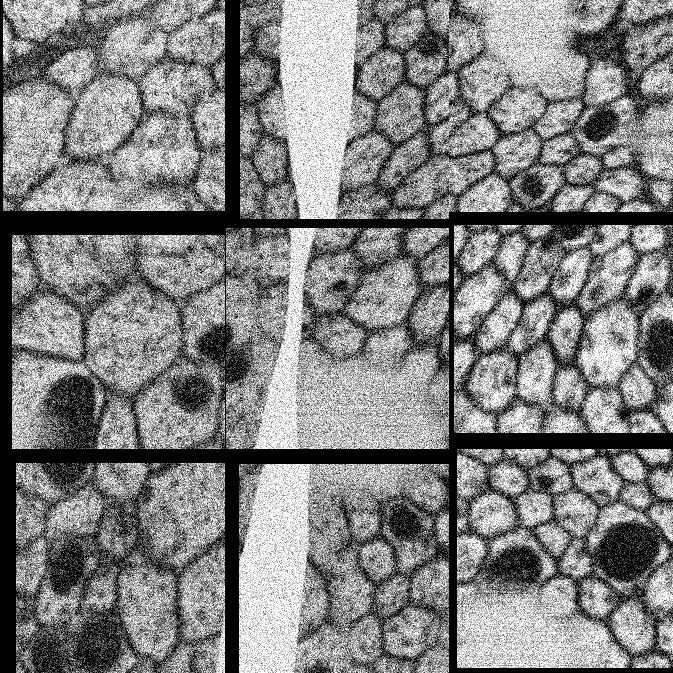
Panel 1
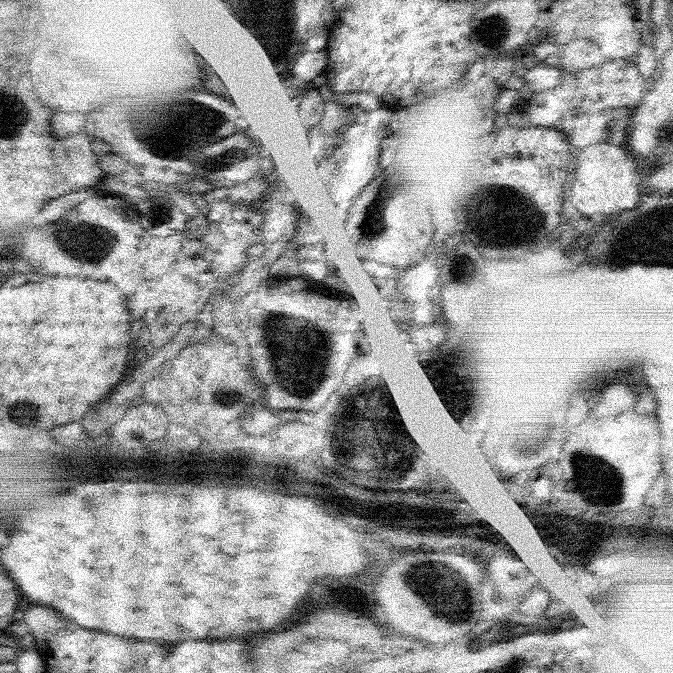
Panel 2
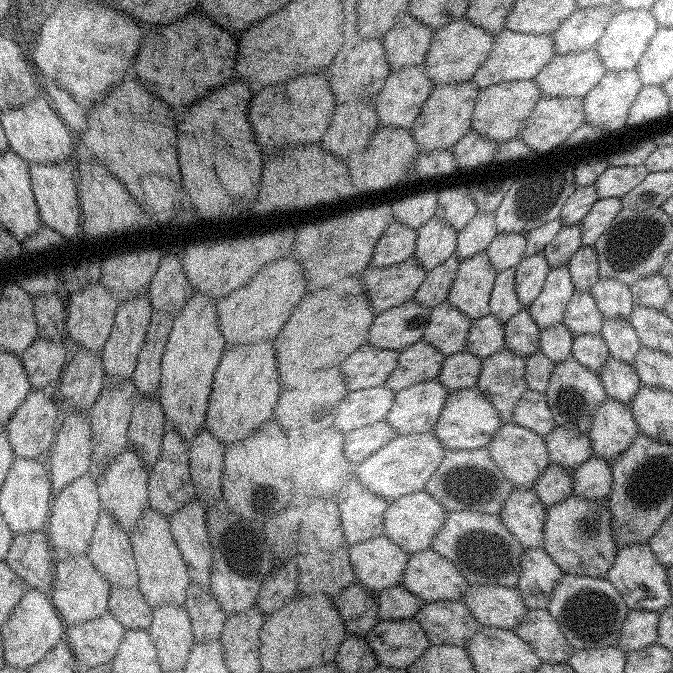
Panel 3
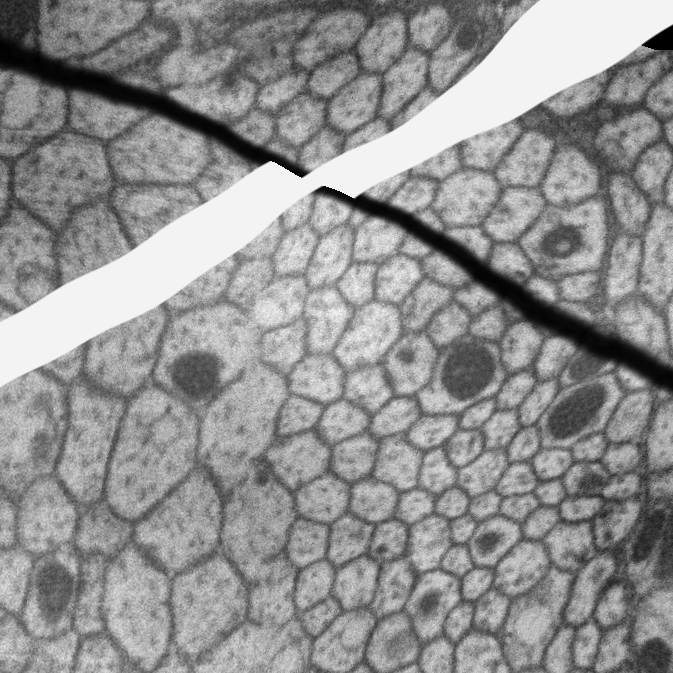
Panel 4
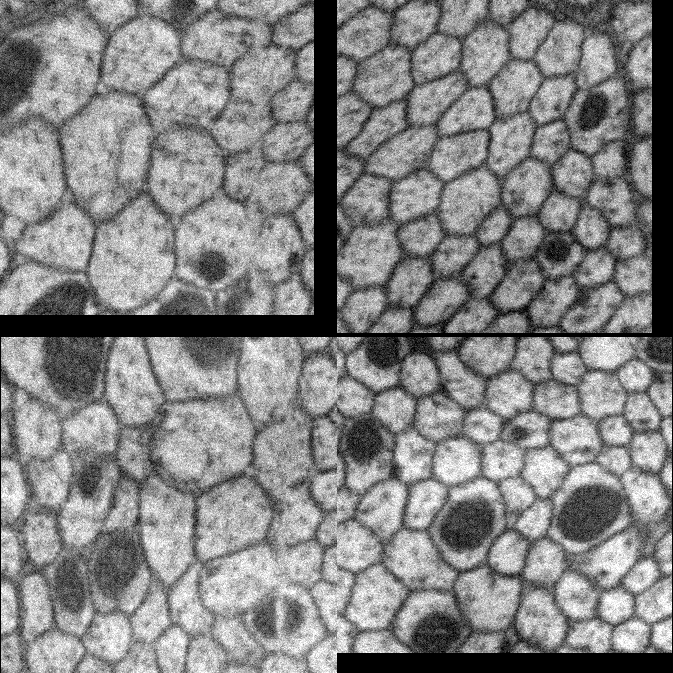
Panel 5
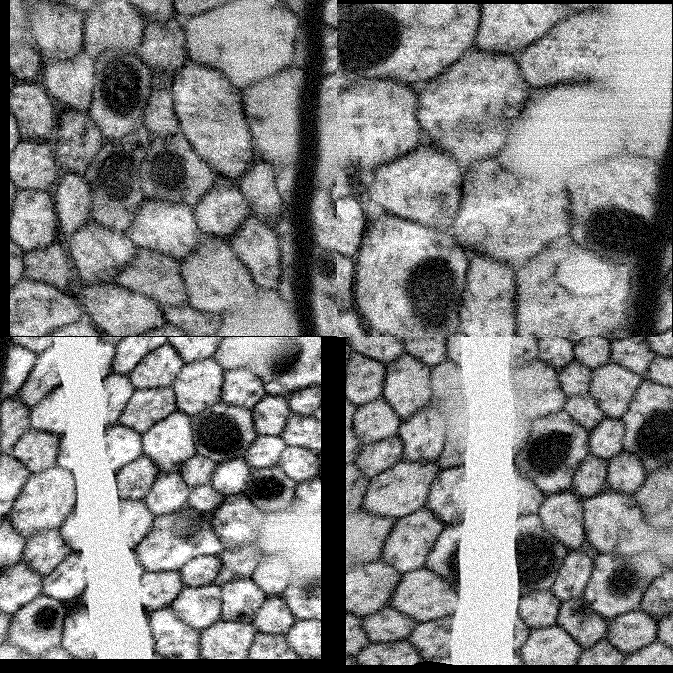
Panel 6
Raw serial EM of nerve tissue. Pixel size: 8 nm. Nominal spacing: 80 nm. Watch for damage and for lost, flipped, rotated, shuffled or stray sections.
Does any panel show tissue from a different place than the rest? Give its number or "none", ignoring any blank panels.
2

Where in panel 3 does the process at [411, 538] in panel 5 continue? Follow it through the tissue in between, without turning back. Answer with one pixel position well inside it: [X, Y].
[473, 482]

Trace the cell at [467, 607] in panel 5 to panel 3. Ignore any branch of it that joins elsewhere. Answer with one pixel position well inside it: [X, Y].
[522, 518]

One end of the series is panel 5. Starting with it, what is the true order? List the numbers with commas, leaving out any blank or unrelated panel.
5, 1, 6, 4, 3

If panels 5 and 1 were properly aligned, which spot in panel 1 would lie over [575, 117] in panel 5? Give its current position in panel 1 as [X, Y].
[582, 132]

